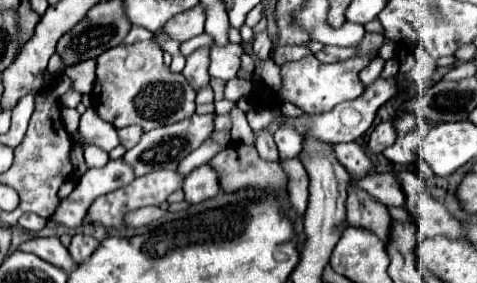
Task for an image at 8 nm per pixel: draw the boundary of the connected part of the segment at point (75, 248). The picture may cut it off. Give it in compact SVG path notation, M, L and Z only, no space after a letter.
M75 235L71 245L69 245L69 255L79 265L79 263L87 261L97 247L99 247L99 241L93 239L91 235Z

